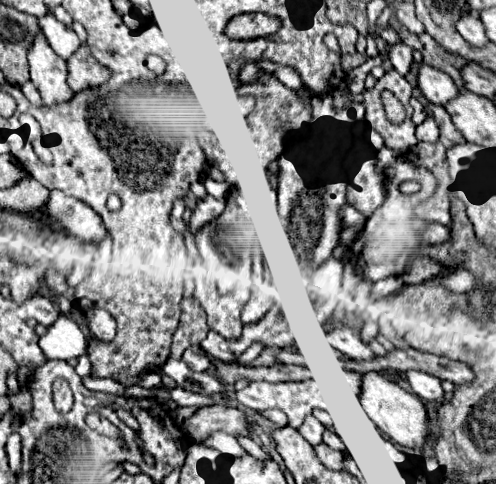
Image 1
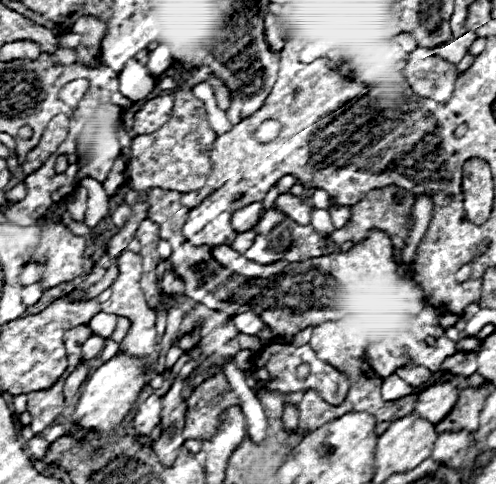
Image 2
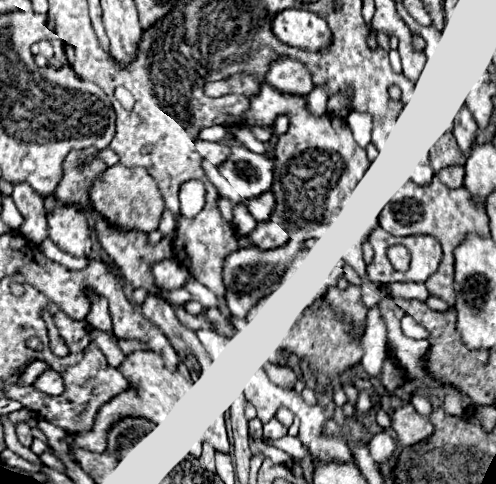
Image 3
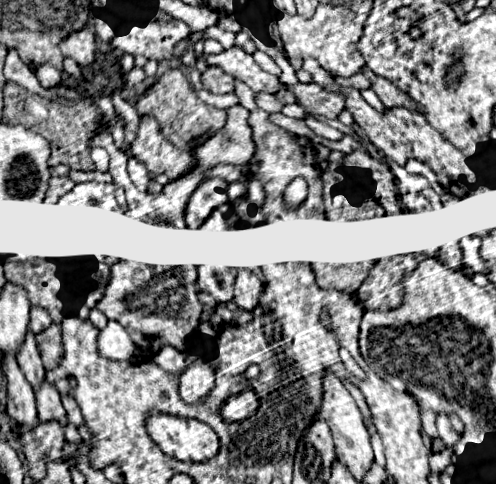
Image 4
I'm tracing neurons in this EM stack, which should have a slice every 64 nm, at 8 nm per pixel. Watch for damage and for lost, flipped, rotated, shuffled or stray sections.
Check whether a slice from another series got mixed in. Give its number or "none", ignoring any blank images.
none

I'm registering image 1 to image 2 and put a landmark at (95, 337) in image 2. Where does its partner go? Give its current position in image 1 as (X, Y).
(329, 437)

